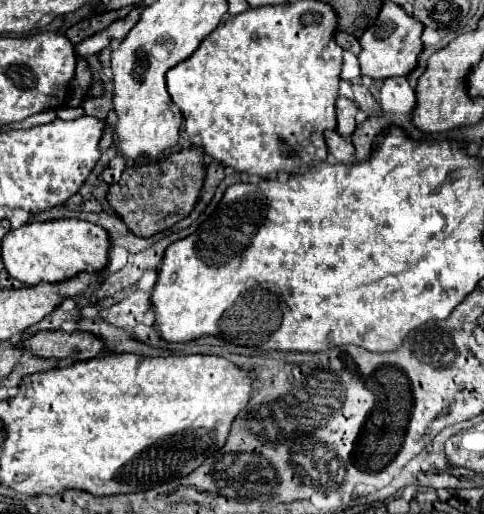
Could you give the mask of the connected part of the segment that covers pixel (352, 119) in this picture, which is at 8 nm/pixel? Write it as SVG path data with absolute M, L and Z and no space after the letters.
M338 97L336 101L336 117L338 117L338 127L336 131L340 135L352 135L352 131L356 129L356 107L350 99L346 97Z

